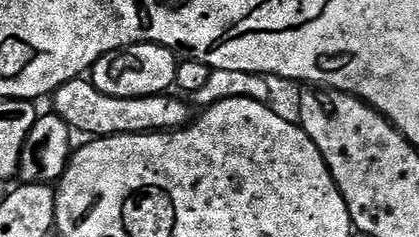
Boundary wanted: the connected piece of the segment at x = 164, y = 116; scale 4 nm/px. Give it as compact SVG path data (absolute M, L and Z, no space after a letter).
M77 79L56 89L54 112L62 119L66 119L66 123L77 134L89 133L87 136L92 139L131 133L163 133L185 128L194 120L193 106L179 96L176 96L177 98L172 96L122 99L98 91L98 87L94 87L91 80Z

